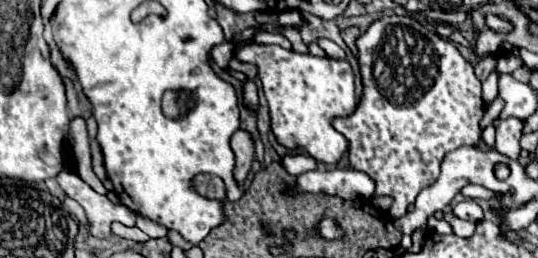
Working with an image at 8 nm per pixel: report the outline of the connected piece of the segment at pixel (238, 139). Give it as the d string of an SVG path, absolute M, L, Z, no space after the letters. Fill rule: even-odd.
M238 129L234 135L232 135L232 151L236 155L236 169L234 169L234 177L238 181L238 185L244 183L250 167L252 167L252 161L254 161L254 139L248 131L244 129Z

